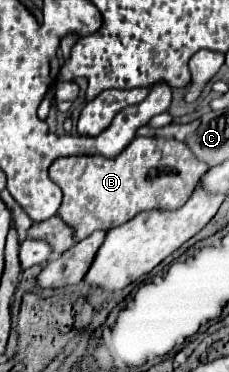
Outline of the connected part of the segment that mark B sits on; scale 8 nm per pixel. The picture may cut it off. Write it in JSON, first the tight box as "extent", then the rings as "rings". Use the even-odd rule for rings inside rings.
{"extent":[49,137,209,241],"rings":[[[135,137],[115,159],[99,155],[59,157],[51,163],[49,177],[63,191],[57,215],[73,227],[73,239],[81,241],[93,231],[123,225],[141,211],[181,207],[207,169],[209,165],[197,161],[185,143]]]}

